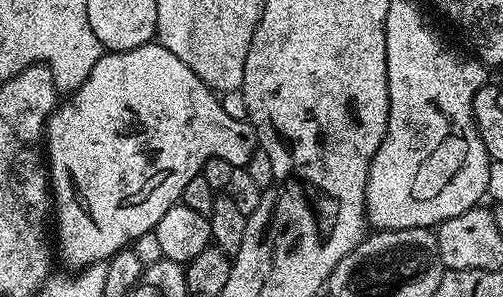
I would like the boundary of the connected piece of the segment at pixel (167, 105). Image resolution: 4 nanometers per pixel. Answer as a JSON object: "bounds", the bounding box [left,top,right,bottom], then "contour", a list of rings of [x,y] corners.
{"bounds":[45,42,257,270],"contour":[[[157,42],[142,44],[128,52],[107,52],[97,62],[97,66],[89,70],[87,81],[64,100],[67,101],[64,104],[62,101],[47,120],[45,159],[53,193],[53,228],[54,231],[55,228],[59,231],[57,252],[58,255],[60,252],[64,262],[72,264],[71,268],[75,270],[80,270],[88,264],[108,261],[112,254],[128,247],[141,234],[145,234],[146,231],[154,232],[157,222],[161,222],[161,217],[165,215],[165,210],[182,201],[186,184],[202,173],[207,160],[221,158],[229,162],[232,168],[246,168],[249,158],[253,158],[257,150],[257,137],[252,124],[247,120],[229,118],[229,114],[225,114],[220,97],[208,88],[205,82],[201,82],[201,78],[197,78],[197,74],[193,74],[193,70],[189,70],[189,66],[185,66],[185,62],[177,58],[177,54],[165,50],[165,46]]]}

